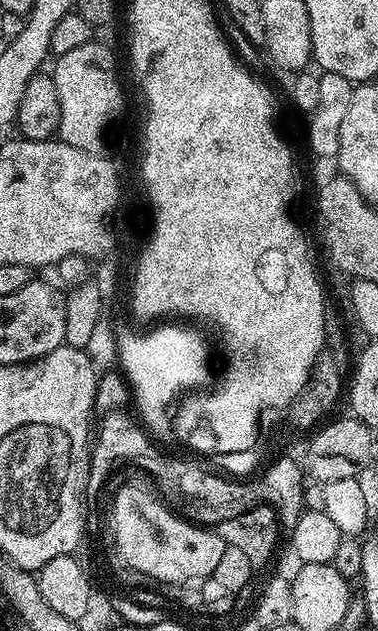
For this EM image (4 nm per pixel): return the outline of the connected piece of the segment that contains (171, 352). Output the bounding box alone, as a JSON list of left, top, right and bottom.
[115,321,209,439]

